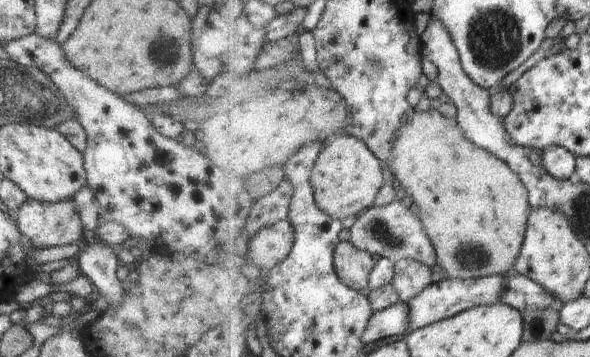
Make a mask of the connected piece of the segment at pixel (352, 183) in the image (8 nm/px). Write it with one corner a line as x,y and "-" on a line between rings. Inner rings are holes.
350,134
340,135
327,144
320,154
319,162
313,171
312,185
319,206
333,218
359,218
372,209
386,184
384,163
379,156
360,138

